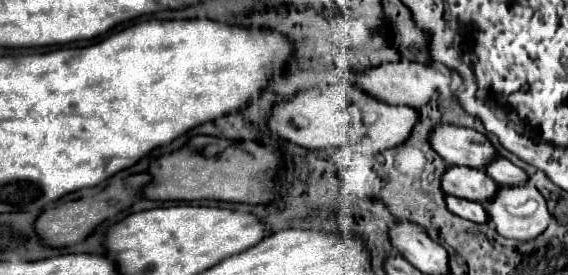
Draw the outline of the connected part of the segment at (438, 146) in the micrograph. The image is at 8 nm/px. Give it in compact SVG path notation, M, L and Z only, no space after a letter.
M439 126L431 134L431 144L435 144L435 150L447 160L449 166L487 168L497 160L497 150L487 136L471 128Z

